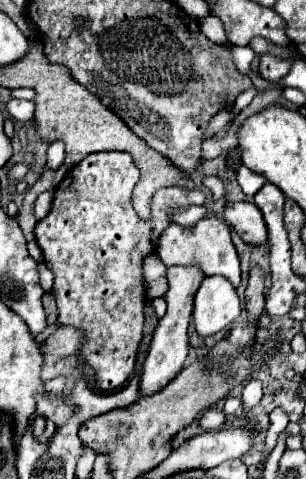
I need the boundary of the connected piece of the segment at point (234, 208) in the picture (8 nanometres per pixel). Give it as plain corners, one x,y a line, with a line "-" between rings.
230,201
224,207
224,221
236,229
236,233
248,245
266,245
266,223
260,209
248,201

